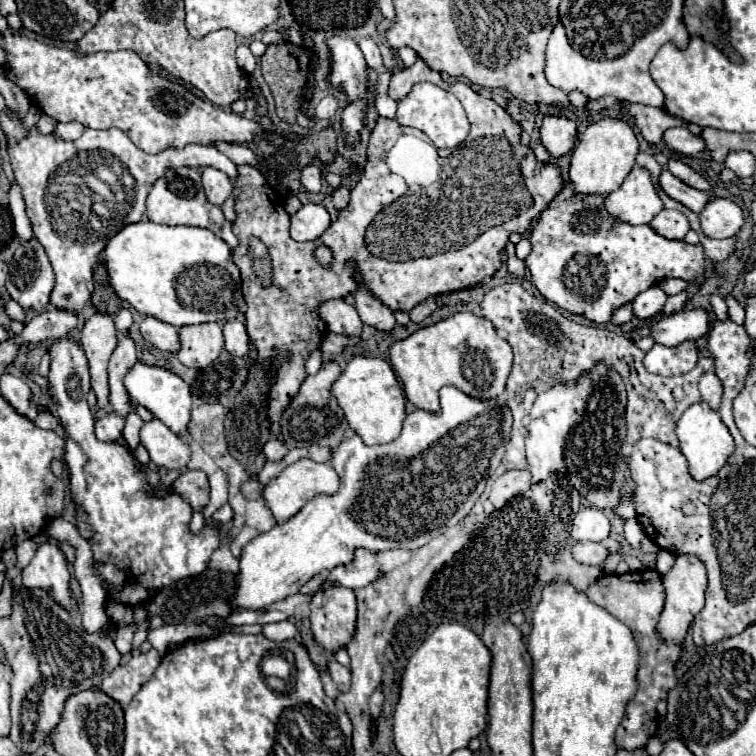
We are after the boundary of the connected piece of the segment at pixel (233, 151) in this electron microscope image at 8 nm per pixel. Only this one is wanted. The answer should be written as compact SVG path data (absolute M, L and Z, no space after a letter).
M216 141L212 143L212 147L216 147L220 153L224 153L230 161L234 161L236 165L240 163L248 163L248 165L256 165L256 157L252 153L252 149L248 149L246 145L238 145L238 143L224 143L224 141Z

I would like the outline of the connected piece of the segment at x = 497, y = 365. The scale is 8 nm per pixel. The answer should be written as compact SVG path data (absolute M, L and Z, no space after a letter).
M456 313L436 325L422 327L390 347L390 365L402 381L406 399L416 409L434 415L440 413L438 391L446 385L458 387L466 395L482 401L500 397L512 371L512 359L512 347L496 335L492 323L472 313Z

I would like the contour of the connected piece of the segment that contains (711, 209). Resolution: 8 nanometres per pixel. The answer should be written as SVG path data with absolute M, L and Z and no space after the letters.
M712 199L700 213L700 227L710 239L734 237L744 223L742 209L730 199Z

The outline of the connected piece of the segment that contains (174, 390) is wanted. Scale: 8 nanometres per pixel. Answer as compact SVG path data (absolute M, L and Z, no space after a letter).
M136 363L132 371L128 371L124 379L124 387L130 393L130 397L146 407L156 419L160 419L172 433L184 435L190 423L190 387L174 373L162 369L162 367L148 367L144 363Z

